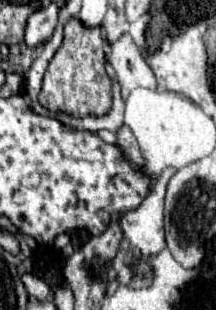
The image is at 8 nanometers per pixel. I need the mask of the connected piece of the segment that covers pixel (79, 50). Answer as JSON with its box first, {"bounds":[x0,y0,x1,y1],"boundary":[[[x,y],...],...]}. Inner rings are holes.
{"bounds":[38,17,112,115],"boundary":[[[72,17],[64,25],[64,43],[52,57],[48,71],[44,75],[42,91],[38,95],[40,105],[44,105],[52,113],[70,113],[70,115],[104,115],[112,103],[110,79],[104,71],[106,55],[104,55],[104,39],[100,27],[86,27],[80,19]]]}

